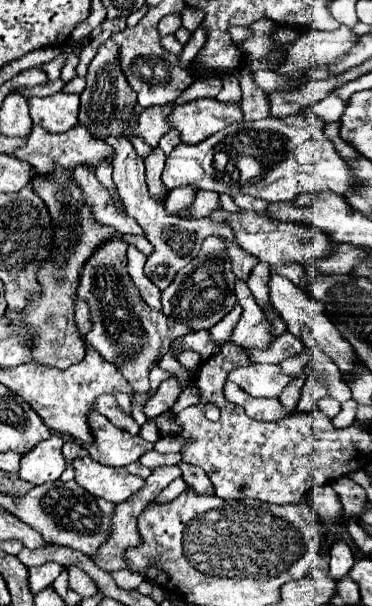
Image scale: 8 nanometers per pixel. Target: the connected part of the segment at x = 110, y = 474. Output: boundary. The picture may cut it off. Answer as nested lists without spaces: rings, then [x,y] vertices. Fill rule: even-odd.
[[[90,456],[86,458],[76,458],[74,462],[76,468],[76,482],[88,490],[90,494],[104,498],[108,502],[120,504],[132,498],[146,482],[140,476],[128,474],[128,470],[122,468],[112,468],[94,462]]]

